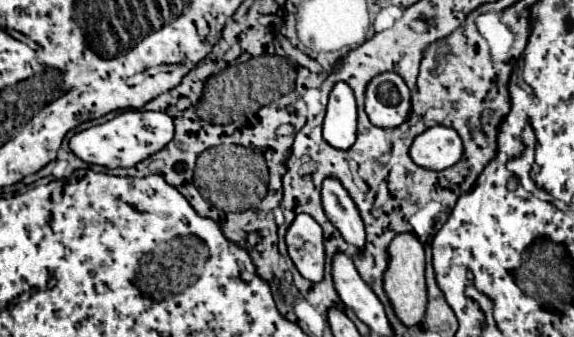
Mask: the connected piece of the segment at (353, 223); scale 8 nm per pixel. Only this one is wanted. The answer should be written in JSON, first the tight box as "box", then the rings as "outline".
{"box":[322,179,366,251],"outline":[[[336,179],[324,181],[322,203],[324,203],[326,217],[340,231],[344,241],[354,245],[358,251],[362,251],[366,245],[364,223],[360,219],[360,213],[356,211],[356,205],[352,203],[350,195],[340,185],[340,181],[336,181]]]}

